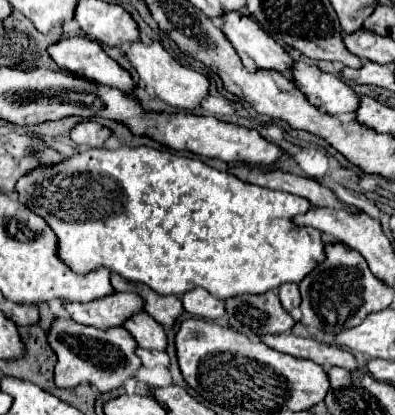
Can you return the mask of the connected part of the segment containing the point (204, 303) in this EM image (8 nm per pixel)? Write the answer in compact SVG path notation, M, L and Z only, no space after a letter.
M194 288L192 292L182 296L182 304L186 312L190 312L196 318L206 318L206 320L218 320L226 314L224 302L218 300L216 296L210 296L204 288Z

